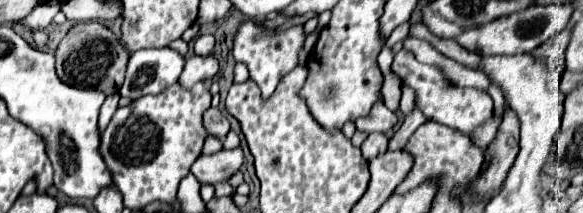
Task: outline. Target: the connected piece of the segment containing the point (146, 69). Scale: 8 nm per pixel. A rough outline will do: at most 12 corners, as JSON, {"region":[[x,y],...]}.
{"region":[[170,48],[130,56],[120,96],[136,100],[178,82],[184,58]]}

